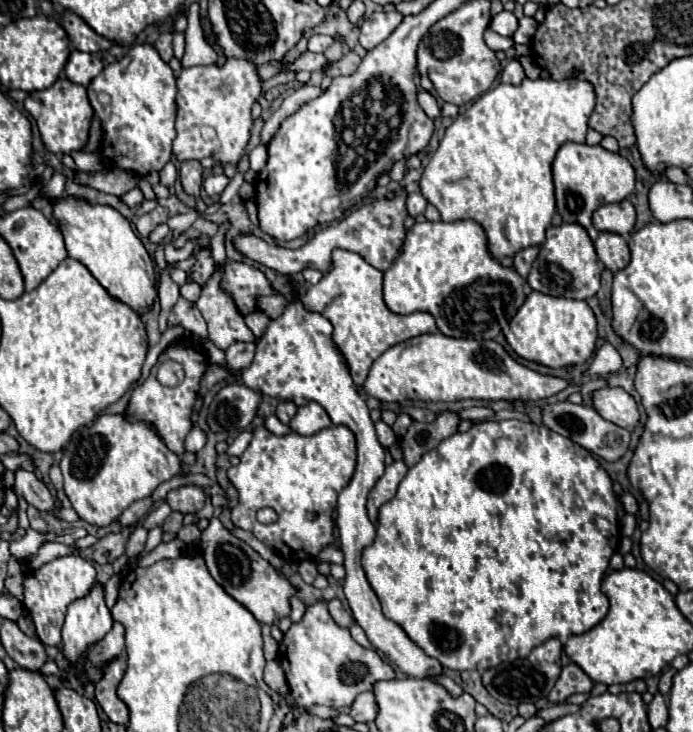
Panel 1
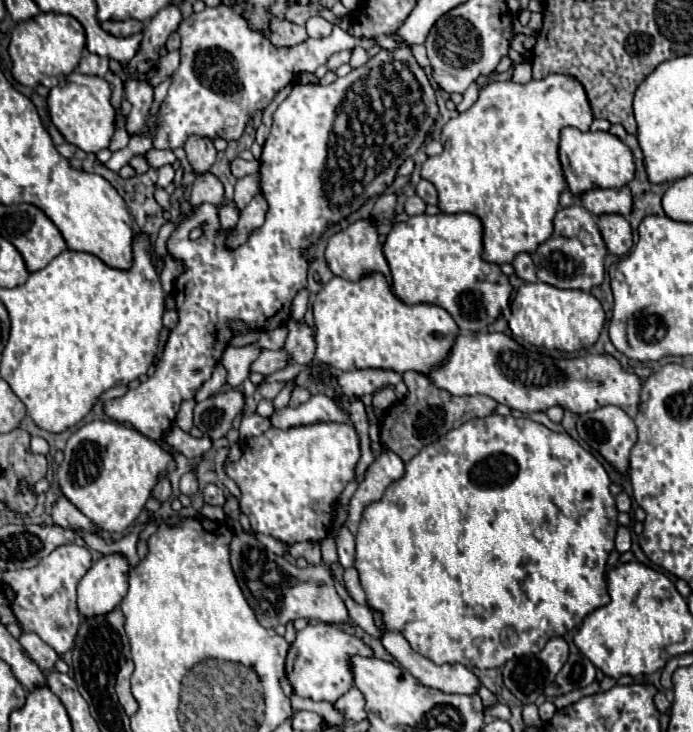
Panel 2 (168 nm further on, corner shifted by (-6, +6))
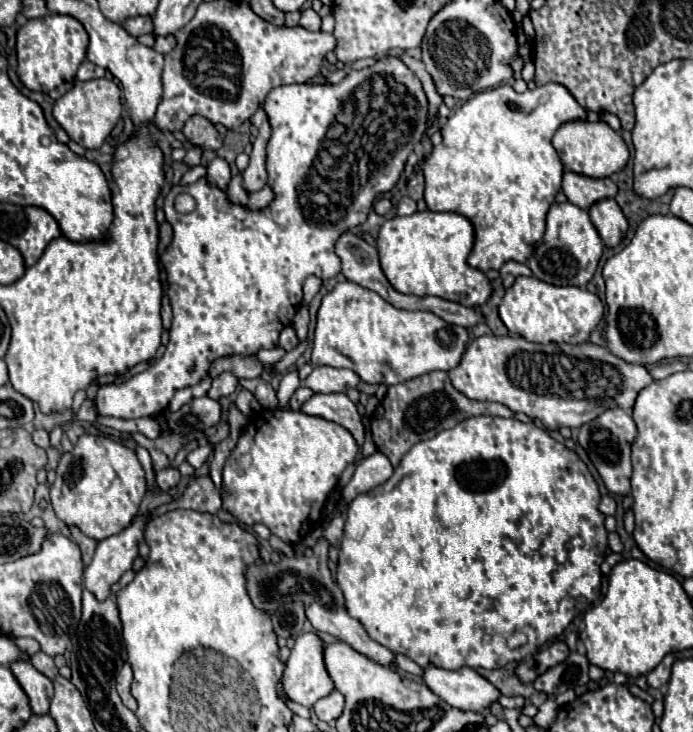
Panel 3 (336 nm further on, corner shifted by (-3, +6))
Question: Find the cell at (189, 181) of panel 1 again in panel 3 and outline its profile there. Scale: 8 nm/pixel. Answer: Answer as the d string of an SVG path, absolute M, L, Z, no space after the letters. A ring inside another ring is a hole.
M193 116L191 120L187 120L187 124L183 126L183 134L185 138L195 146L195 148L203 148L203 150L219 150L223 144L221 134L215 130L215 126L201 118L201 116Z

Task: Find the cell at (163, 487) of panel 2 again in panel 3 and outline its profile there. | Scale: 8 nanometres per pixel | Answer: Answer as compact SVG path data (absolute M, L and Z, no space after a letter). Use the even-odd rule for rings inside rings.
M165 468L165 470L157 472L157 486L163 492L167 492L171 486L177 486L179 480L181 480L181 476L179 476L179 470L175 470L175 468Z

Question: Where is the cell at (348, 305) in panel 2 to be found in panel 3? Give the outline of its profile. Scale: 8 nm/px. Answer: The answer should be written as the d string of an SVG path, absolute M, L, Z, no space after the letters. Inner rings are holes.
M337 282L321 300L313 338L313 366L349 368L367 384L399 384L433 370L451 370L459 364L469 332L451 326L433 312L399 310L379 294L355 282Z

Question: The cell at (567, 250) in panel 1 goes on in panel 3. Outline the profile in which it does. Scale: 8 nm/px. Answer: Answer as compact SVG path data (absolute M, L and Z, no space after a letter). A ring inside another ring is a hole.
M563 202L553 204L547 212L547 230L543 240L535 246L533 256L529 258L529 268L535 278L555 284L555 286L579 286L585 288L585 284L593 278L599 258L603 254L603 240L599 238L587 210Z

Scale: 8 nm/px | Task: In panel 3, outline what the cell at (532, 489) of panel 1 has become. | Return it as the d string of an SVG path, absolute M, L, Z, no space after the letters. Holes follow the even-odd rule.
M485 416L467 418L451 430L443 430L435 438L417 442L403 456L401 464L395 468L393 476L385 484L357 496L347 510L345 534L341 540L337 566L337 584L345 594L345 606L349 614L363 624L363 628L375 642L393 652L409 656L419 666L427 666L427 662L431 662L447 670L457 670L461 666L501 668L511 662L511 650L505 642L515 630L527 634L529 646L535 652L547 642L559 638L571 624L571 620L585 612L601 596L599 566L605 560L607 552L607 530L603 524L605 514L599 510L599 486L591 476L587 464L577 456L577 452L551 438L535 422L519 422L513 418L489 420L491 424L485 424Z

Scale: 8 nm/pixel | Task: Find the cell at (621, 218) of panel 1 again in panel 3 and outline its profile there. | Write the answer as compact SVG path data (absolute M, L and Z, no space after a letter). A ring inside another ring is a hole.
M573 172L563 174L563 192L571 204L589 210L593 204L605 198L617 196L617 184L611 178L593 180L587 176L579 176Z

